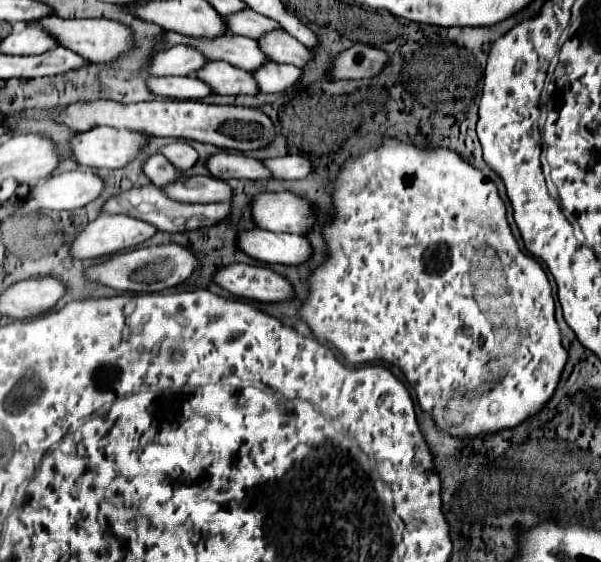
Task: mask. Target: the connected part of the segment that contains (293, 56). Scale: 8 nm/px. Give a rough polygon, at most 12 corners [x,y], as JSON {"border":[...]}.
{"border":[[272,31],[258,43],[276,63],[302,69],[314,53],[286,31]]}

